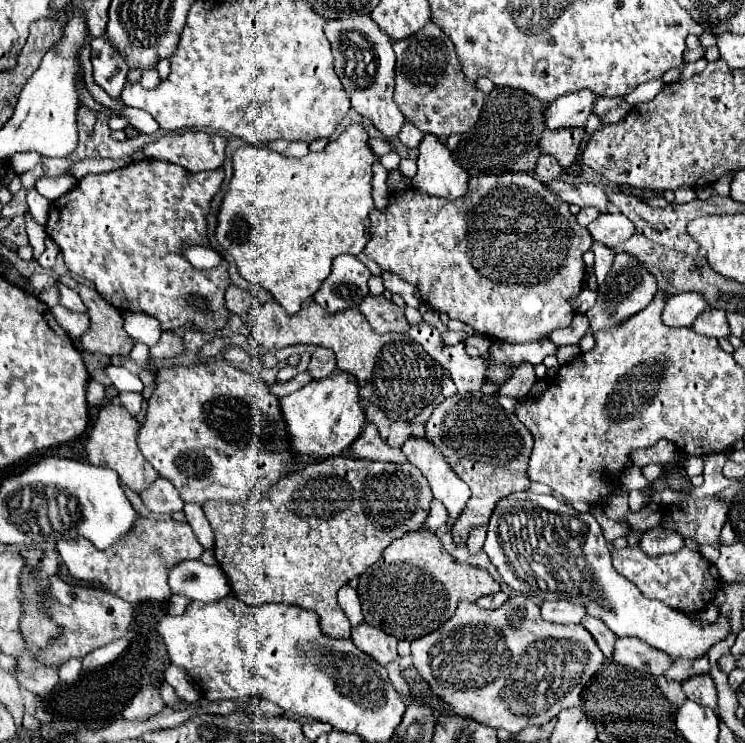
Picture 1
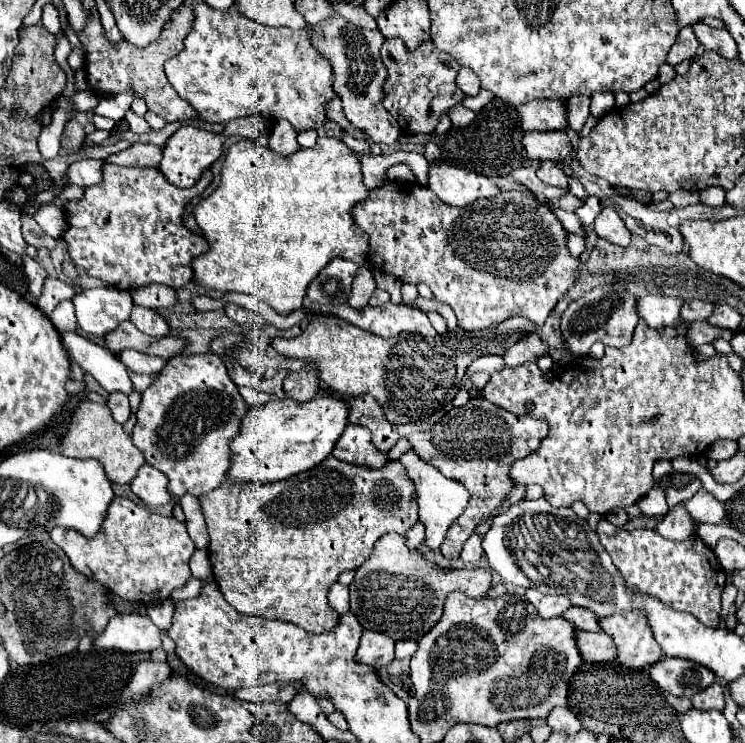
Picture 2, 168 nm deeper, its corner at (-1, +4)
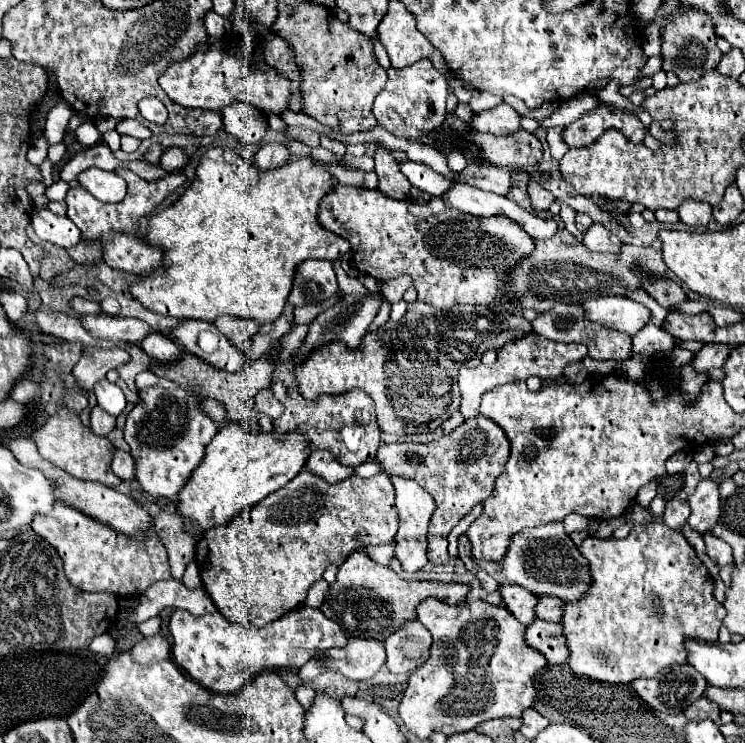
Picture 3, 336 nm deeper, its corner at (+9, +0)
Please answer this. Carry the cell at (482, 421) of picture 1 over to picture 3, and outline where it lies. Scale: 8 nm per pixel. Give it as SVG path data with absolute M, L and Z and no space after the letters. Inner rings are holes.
M477 415L465 421L455 433L425 445L413 443L391 443L379 447L375 461L381 471L407 479L415 479L433 497L437 509L429 525L429 547L427 559L435 565L447 565L447 535L457 525L457 521L469 513L477 503L483 503L495 487L495 479L505 467L505 457L509 453L509 441L497 423Z

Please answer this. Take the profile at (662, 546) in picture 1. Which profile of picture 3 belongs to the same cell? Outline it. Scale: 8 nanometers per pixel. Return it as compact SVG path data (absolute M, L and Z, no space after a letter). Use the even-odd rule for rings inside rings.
M671 499L667 501L667 509L663 513L663 523L671 529L681 527L689 517L689 503L687 501L679 501L679 499Z

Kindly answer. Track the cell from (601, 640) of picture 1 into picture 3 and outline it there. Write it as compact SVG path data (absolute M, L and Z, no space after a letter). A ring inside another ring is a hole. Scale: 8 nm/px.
M541 595L539 601L535 603L535 617L539 619L549 619L549 621L561 621L561 603L555 603L555 597L551 595Z

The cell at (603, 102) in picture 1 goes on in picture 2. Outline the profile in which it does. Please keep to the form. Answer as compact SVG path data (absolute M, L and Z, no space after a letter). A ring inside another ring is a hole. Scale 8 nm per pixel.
M576 95L568 99L567 123L575 131L580 131L590 115L590 98Z

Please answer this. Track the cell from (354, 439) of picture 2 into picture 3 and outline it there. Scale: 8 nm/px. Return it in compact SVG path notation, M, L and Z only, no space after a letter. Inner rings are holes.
M313 451L307 457L305 467L311 473L319 475L327 483L339 483L339 481L349 479L353 475L353 469L341 467L341 463L337 463L337 459L333 459L333 455L329 455L329 451Z

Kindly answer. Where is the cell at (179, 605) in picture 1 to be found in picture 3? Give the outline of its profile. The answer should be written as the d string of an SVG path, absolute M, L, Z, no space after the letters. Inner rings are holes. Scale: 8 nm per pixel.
M159 511L153 517L153 527L159 533L161 543L169 551L171 577L181 581L185 565L195 559L195 539L185 533L185 523L177 513Z

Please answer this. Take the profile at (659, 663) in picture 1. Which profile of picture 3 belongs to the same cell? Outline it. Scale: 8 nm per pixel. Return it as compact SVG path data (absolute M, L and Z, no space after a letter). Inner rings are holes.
M533 619L525 627L525 643L539 651L551 665L561 665L567 659L565 651L565 641L561 639L561 625L543 621L543 619Z

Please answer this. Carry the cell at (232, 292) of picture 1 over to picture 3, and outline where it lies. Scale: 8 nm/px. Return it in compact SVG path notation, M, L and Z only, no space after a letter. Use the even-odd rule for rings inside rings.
M221 317L215 323L221 333L243 353L249 355L251 353L251 341L253 335L259 331L259 323L249 321L249 319L233 319L233 317Z

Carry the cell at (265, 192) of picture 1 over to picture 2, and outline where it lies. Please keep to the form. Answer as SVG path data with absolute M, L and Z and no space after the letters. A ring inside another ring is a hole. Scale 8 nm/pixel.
M319 137L313 149L301 149L289 157L261 147L253 139L231 145L221 169L219 187L203 199L193 215L211 249L193 261L195 283L207 289L239 291L255 295L275 311L287 315L303 305L309 283L335 257L363 265L369 253L369 237L353 219L355 203L363 203L369 189L363 183L359 155L337 137Z

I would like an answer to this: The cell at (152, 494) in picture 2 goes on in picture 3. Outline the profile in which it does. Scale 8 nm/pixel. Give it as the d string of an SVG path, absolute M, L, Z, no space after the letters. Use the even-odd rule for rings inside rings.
M115 449L115 451L113 451L111 469L113 469L123 481L133 481L133 479L135 479L133 467L135 467L135 463L133 463L133 457L131 457L129 453L125 453L123 449Z

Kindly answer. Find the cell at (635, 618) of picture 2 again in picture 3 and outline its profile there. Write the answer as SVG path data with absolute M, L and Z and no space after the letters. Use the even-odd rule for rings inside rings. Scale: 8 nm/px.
M663 521L633 525L631 533L619 541L587 537L579 545L579 551L589 561L591 587L579 601L567 601L561 607L561 627L569 649L567 665L573 673L611 685L625 685L639 677L653 677L667 665L687 663L685 641L717 639L725 607L713 597L713 579L687 539Z

